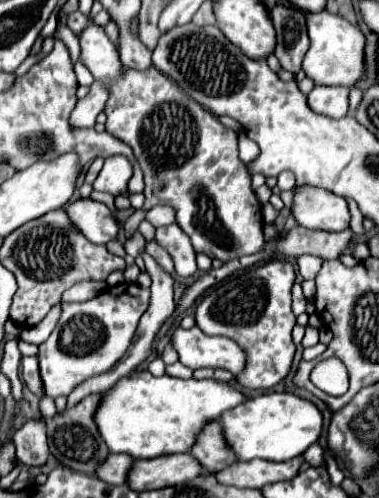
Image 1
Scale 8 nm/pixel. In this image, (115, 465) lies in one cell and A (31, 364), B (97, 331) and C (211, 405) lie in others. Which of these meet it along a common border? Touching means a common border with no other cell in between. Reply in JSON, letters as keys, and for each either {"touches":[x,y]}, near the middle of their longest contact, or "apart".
{"A":"apart","B":"apart","C":{"touches":[125,453]}}

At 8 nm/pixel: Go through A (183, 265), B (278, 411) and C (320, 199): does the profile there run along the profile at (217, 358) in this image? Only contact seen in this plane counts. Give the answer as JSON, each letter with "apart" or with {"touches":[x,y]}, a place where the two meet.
{"A":"apart","B":"apart","C":"apart"}

